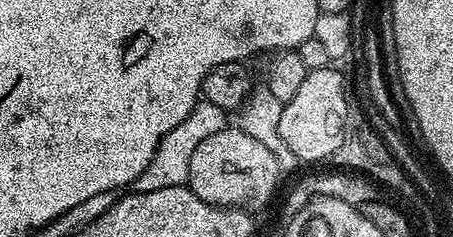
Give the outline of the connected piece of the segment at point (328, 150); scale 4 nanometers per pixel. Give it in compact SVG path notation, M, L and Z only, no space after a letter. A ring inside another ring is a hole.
M329 65L322 69L314 69L308 72L306 81L302 81L298 93L290 97L290 101L284 104L282 117L280 118L280 136L282 141L286 141L286 149L294 153L297 160L305 159L308 163L316 163L319 159L331 160L334 148L340 142L340 127L343 126L344 98L349 92L344 87L344 75L340 71L335 71L335 66Z

